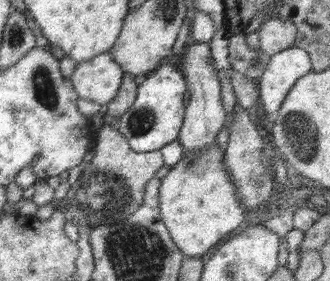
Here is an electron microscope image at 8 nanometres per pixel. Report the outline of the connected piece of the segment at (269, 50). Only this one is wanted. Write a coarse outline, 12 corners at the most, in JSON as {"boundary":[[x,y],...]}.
{"boundary":[[270,17],[257,33],[272,57],[295,45],[297,27]]}

